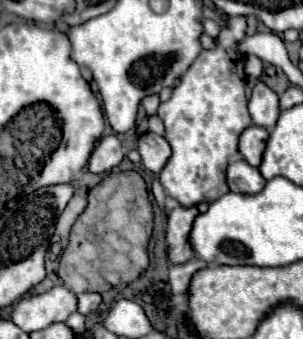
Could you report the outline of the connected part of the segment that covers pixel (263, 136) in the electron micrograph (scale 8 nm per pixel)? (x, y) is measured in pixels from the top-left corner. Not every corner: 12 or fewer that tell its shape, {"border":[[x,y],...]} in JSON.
{"border":[[249,126],[239,136],[239,152],[259,166],[269,134]]}

